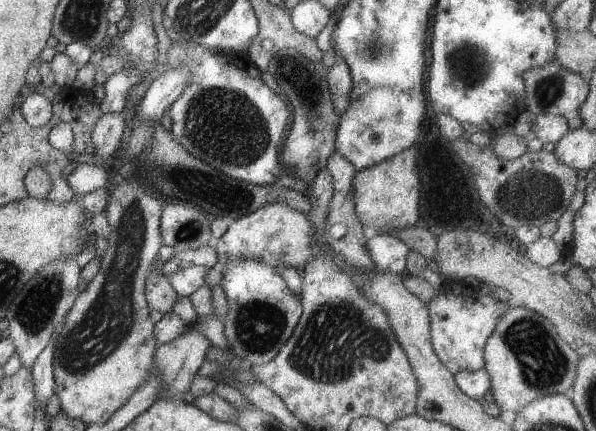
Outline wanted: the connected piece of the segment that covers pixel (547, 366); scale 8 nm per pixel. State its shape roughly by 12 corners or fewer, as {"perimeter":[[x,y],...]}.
{"perimeter":[[500,316],[483,349],[493,402],[516,413],[573,386],[578,356],[546,318]]}

